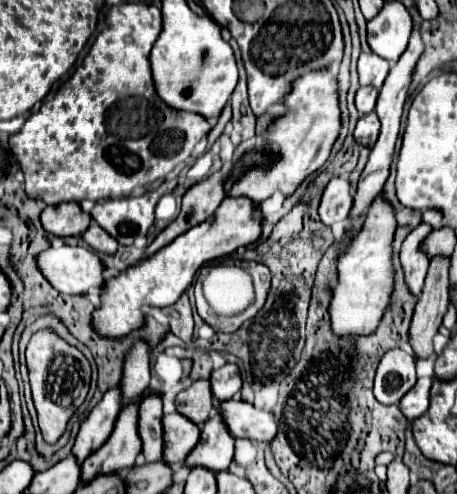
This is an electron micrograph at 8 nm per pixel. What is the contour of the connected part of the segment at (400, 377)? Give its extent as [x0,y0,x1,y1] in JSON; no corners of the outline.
[374,348,416,404]

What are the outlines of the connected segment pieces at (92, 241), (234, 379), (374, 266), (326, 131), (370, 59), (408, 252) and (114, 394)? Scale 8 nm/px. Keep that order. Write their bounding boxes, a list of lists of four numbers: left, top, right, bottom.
[[84,222,118,254],[212,364,242,400],[330,196,396,336],[228,68,340,208],[358,52,388,88],[400,224,432,296],[72,386,122,460]]

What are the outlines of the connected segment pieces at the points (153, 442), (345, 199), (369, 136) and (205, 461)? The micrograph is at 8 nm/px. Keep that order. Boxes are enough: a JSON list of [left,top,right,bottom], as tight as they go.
[[138,394,164,462],[320,178,352,226],[354,112,380,148],[186,410,236,472]]

